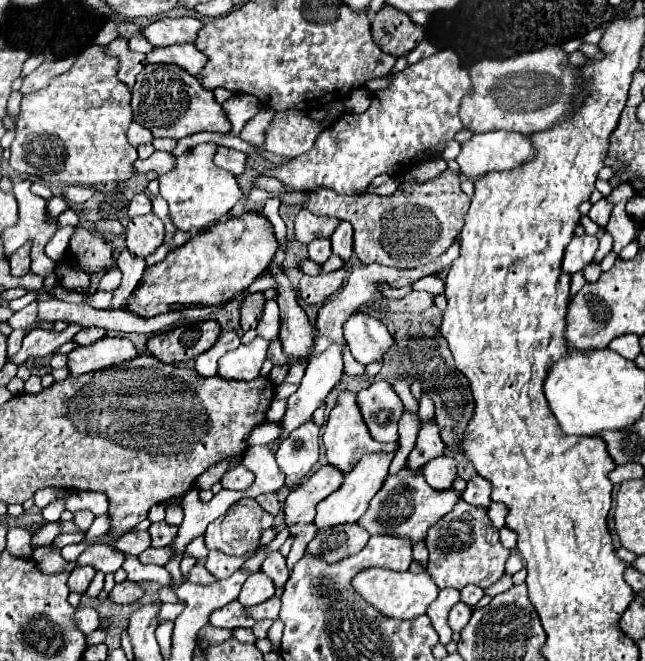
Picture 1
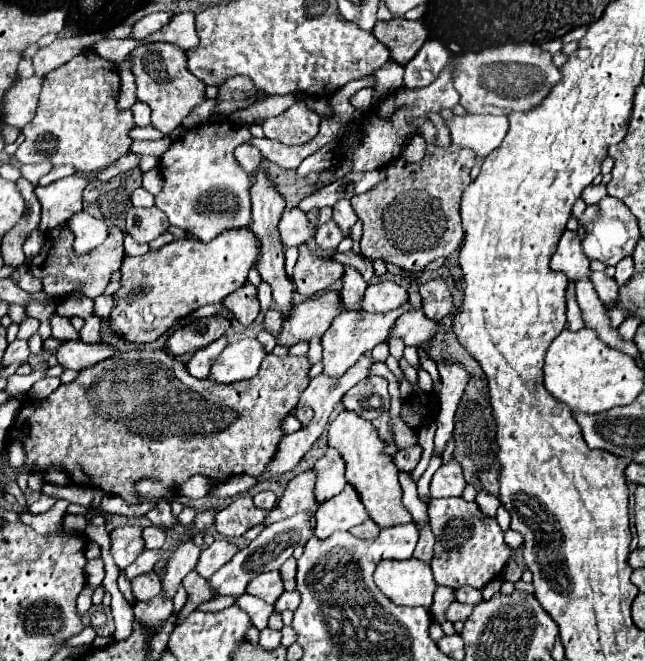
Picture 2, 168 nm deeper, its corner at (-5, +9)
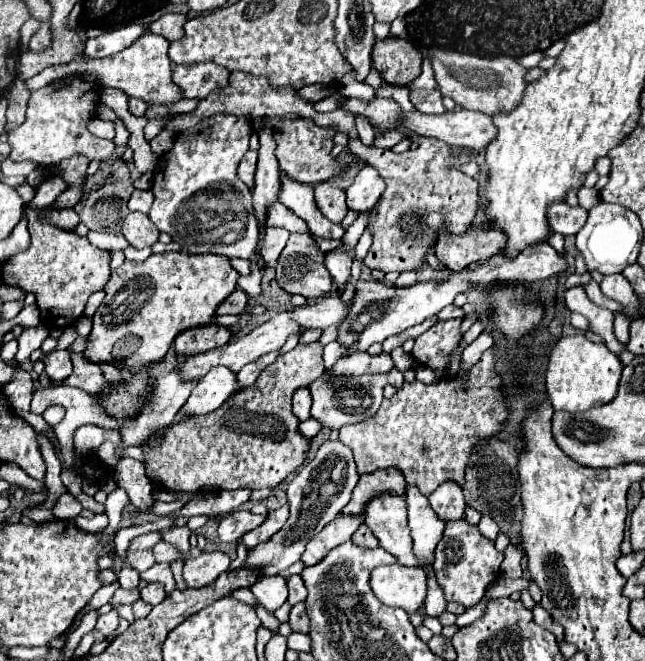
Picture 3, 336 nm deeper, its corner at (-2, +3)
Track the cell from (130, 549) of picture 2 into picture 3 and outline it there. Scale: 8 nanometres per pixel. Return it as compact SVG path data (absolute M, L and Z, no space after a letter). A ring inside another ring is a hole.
M150 532L150 534L142 534L142 536L134 538L130 544L130 550L128 550L130 566L136 568L138 572L146 572L156 562L152 556L152 548L160 540L162 540L162 536L158 532Z

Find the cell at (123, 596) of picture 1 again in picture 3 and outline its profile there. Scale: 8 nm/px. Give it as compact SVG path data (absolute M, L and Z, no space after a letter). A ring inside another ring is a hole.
M154 582L154 584L146 584L142 590L140 590L140 598L144 602L148 602L150 606L156 606L160 604L164 598L166 598L166 592L164 592L164 586Z

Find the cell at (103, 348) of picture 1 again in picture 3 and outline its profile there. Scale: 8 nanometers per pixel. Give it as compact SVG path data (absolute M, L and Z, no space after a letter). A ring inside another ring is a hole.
M54 350L42 358L44 362L44 372L48 374L50 380L62 382L72 374L72 362L68 350Z

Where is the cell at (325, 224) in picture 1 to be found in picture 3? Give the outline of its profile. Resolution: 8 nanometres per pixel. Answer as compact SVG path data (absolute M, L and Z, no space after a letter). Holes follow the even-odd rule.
M266 228L264 232L264 242L258 250L258 256L264 260L264 264L274 264L280 256L280 252L284 250L286 242L288 242L290 232L284 228Z

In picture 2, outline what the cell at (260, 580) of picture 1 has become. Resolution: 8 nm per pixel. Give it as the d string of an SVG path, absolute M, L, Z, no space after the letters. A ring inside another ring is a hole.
M277 570L273 572L265 572L259 574L257 578L253 578L247 586L247 594L253 594L261 600L265 600L267 604L273 604L281 594L283 594L283 582Z

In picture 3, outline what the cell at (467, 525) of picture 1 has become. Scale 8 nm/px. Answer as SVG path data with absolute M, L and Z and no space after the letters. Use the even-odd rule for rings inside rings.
M466 520L446 522L444 538L436 546L434 574L448 602L458 602L470 608L470 606L476 606L484 598L488 584L498 578L502 560L504 556L494 548L490 540L486 540L478 532L476 526L470 526Z

